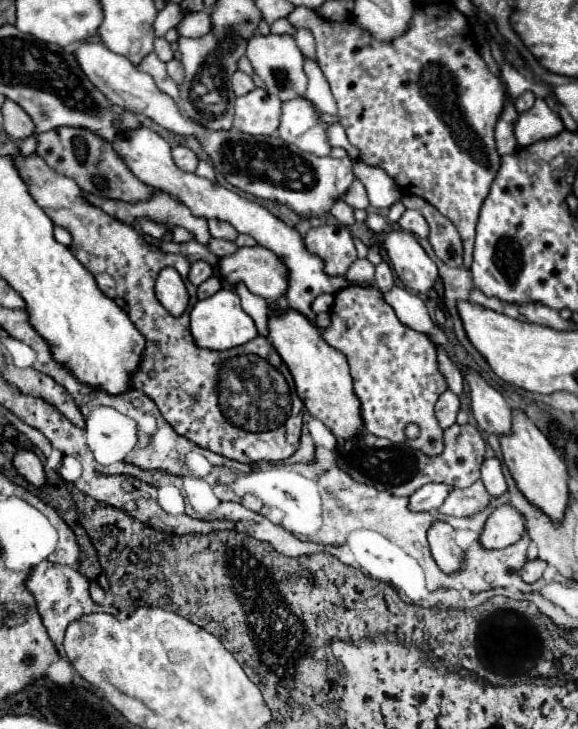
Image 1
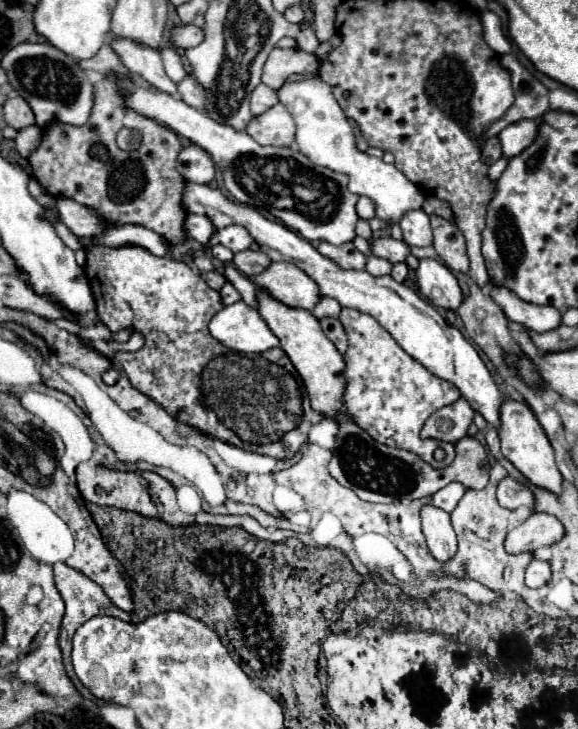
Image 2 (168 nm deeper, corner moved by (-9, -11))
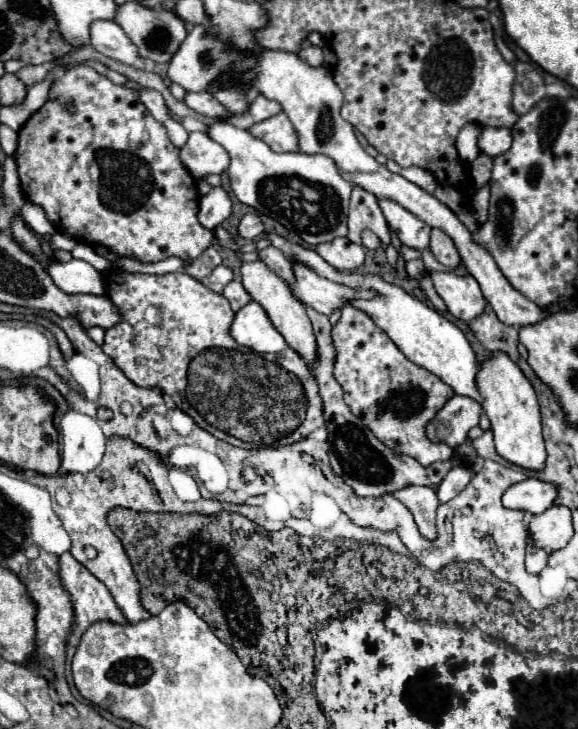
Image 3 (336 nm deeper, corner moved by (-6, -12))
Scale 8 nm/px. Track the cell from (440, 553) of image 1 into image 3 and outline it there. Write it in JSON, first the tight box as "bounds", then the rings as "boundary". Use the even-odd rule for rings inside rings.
{"bounds":[392,484,440,540],"boundary":[[[412,484],[412,486],[392,492],[392,496],[398,498],[414,514],[414,520],[416,520],[420,532],[428,540],[434,540],[434,536],[436,536],[436,508],[440,504],[434,488]]]}

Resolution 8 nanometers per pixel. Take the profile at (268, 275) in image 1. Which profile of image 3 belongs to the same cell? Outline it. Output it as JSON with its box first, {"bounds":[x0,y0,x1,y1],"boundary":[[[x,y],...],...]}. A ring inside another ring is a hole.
{"bounds":[292,262,378,316],"boundary":[[[296,262],[294,272],[296,272],[296,284],[292,284],[294,296],[306,306],[326,316],[330,316],[334,310],[340,310],[344,304],[352,300],[358,300],[358,298],[370,300],[378,296],[374,290],[356,290],[344,284],[336,284],[328,278],[322,278],[300,262]]]}

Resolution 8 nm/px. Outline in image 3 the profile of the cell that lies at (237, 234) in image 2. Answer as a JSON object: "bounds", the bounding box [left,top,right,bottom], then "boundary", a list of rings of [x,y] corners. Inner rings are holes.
{"bounds":[238,214,264,238],"boundary":[[[246,214],[242,220],[240,220],[240,226],[238,226],[238,234],[242,238],[256,238],[256,236],[262,236],[264,234],[264,224],[260,220],[258,214]]]}

